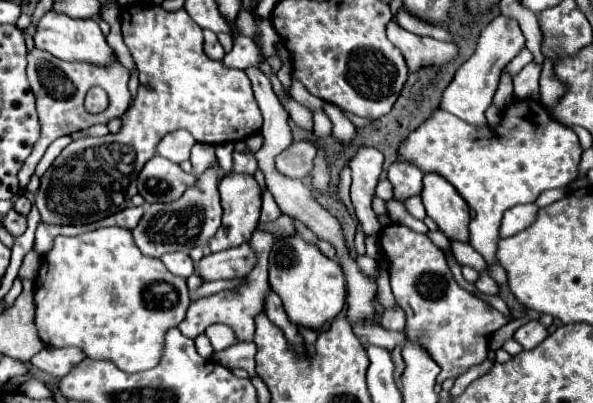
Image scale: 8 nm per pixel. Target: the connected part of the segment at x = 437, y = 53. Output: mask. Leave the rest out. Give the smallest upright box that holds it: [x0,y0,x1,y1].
[387,21,457,71]

